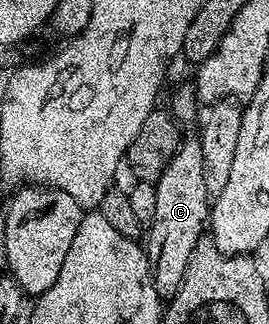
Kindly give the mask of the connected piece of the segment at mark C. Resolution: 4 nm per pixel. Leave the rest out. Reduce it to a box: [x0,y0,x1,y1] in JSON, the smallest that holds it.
[144,135,212,299]

